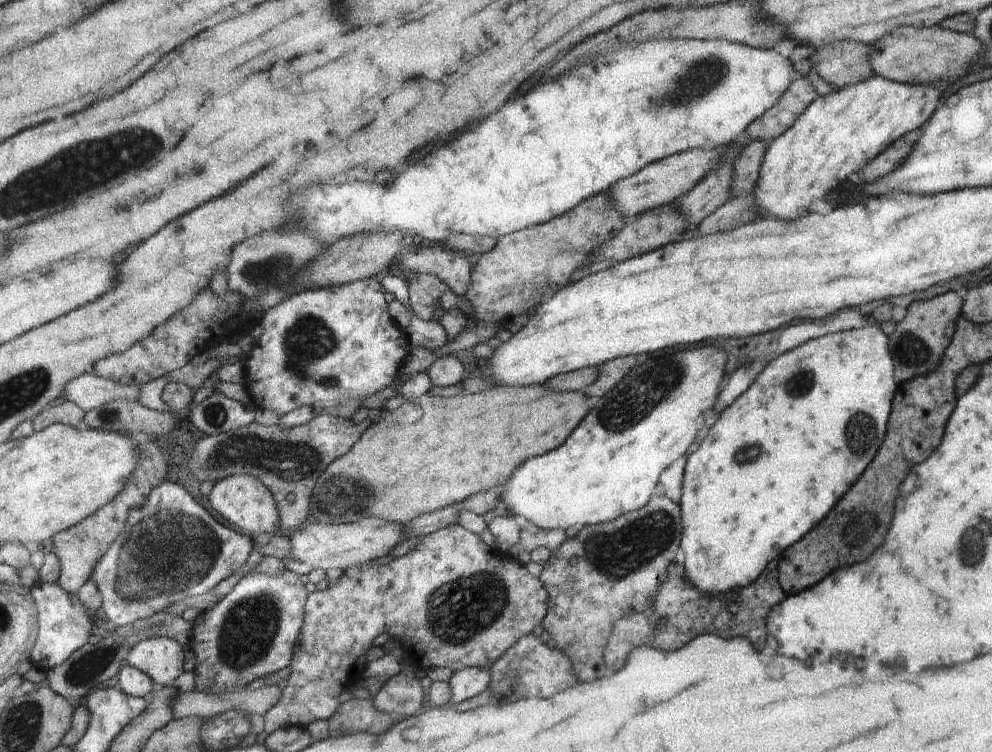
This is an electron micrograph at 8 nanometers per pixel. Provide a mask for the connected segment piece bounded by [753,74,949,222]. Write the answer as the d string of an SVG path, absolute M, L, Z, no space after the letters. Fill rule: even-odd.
M875 74L874 76L870 76L870 78L866 78L864 82L854 84L854 86L842 87L838 92L832 92L832 94L819 95L819 97L798 116L794 124L792 124L784 134L781 134L778 138L768 143L767 152L762 160L757 186L753 192L754 204L756 204L756 208L758 208L758 216L760 218L772 216L772 218L778 218L778 220L784 220L784 222L790 222L791 220L800 218L800 216L806 216L806 214L810 212L808 206L810 206L810 202L812 202L814 198L828 200L828 198L824 198L824 196L826 196L834 186L838 186L838 184L846 178L848 172L858 172L858 170L862 170L872 158L877 157L878 154L882 154L882 152L886 152L888 146L892 146L894 142L900 140L905 134L920 129L927 123L936 112L940 98L942 98L942 94L944 94L948 86L948 82L944 82L944 84L942 84L942 82L938 82L938 84L900 84L899 82L890 82L890 79L885 79Z

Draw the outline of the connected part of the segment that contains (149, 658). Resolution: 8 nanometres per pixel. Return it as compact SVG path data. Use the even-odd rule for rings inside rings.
M154 637L142 641L132 650L128 664L150 674L159 687L169 687L184 672L185 646L168 637Z

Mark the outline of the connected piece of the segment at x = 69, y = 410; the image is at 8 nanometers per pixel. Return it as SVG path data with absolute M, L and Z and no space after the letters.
M66 400L60 404L53 404L45 411L42 411L35 419L35 428L37 431L46 430L49 426L56 423L64 423L75 426L79 429L86 429L87 411L78 406L76 402Z

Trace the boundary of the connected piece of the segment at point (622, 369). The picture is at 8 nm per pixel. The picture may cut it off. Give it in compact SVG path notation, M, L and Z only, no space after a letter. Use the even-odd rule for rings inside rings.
M628 355L600 365L597 381L585 390L591 401L600 400L606 393L613 390L614 386L617 386L618 382L621 382L622 378L625 378L626 374L629 374L630 370L633 370L639 361L639 358Z

